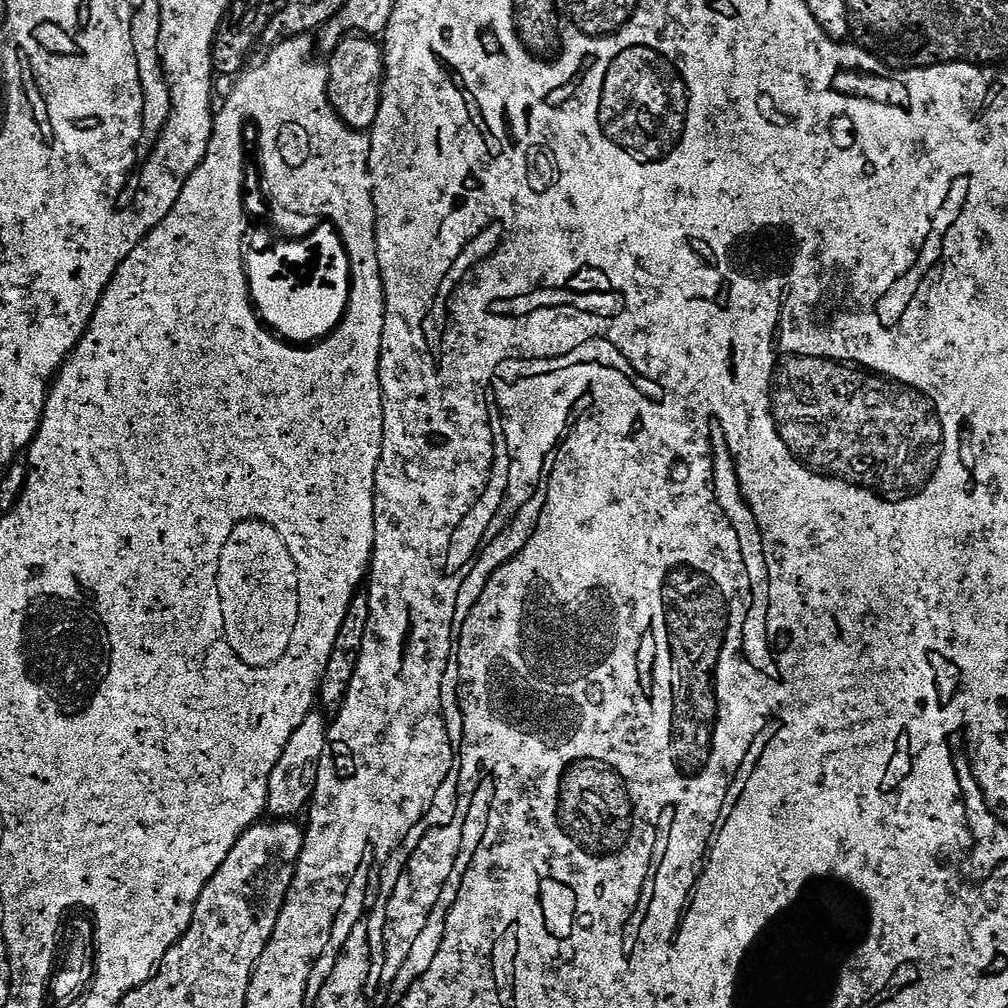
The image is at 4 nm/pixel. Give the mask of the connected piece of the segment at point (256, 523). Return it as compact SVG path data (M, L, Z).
M240 516L220 552L216 552L216 576L212 576L212 592L216 592L216 604L220 604L220 636L228 644L228 652L248 668L248 672L268 672L268 516Z

